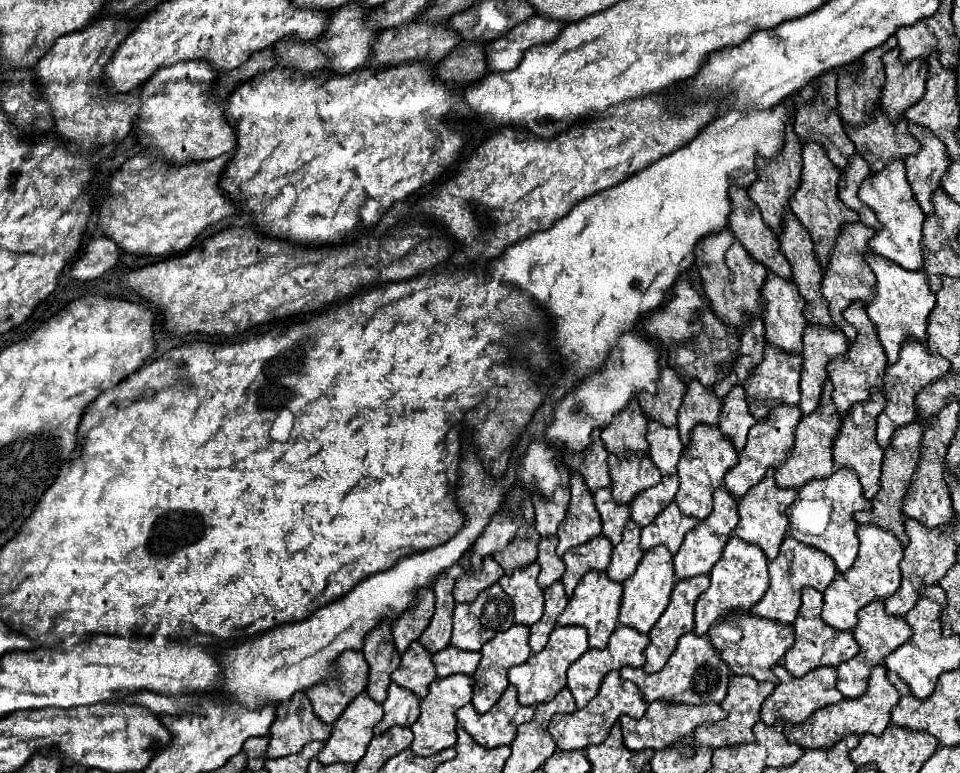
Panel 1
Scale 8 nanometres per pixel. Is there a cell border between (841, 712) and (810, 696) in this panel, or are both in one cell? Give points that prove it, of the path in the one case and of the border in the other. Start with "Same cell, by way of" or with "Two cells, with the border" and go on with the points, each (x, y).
Two cells, with the border (785, 722), (801, 725), (812, 716), (814, 711), (819, 711), (828, 705), (840, 703), (845, 698)

